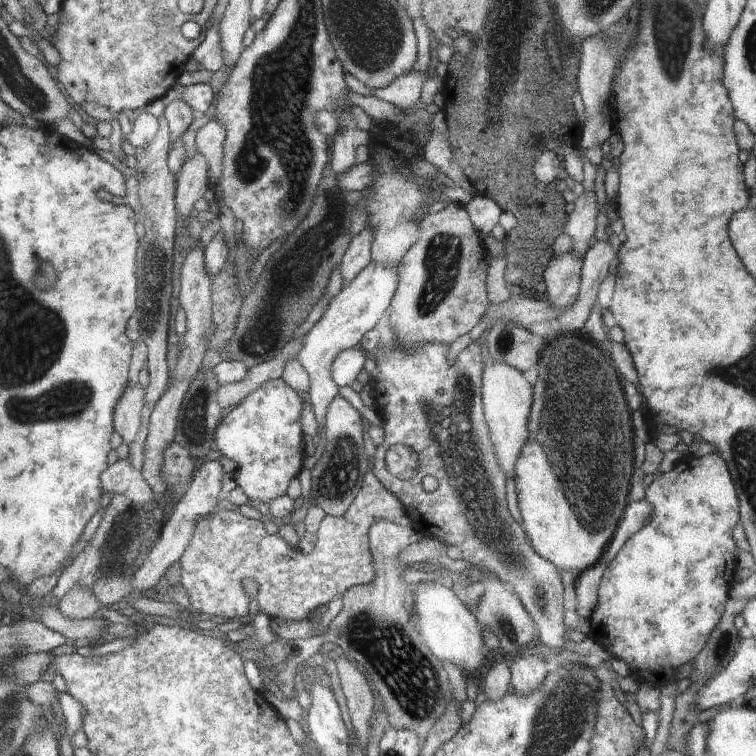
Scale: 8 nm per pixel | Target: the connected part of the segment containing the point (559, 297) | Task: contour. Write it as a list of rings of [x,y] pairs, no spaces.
[[[566,252],[552,256],[543,273],[548,301],[557,308],[570,308],[577,302],[581,286],[583,260]]]

